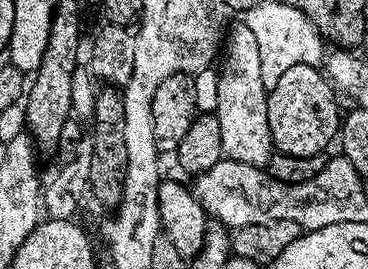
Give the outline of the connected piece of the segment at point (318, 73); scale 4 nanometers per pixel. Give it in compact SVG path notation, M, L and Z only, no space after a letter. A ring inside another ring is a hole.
M293 65L291 69L286 69L286 73L282 73L282 77L278 80L278 85L268 91L268 105L267 116L270 123L270 137L272 138L272 146L276 151L286 153L290 157L314 157L315 155L323 155L329 149L328 146L333 146L334 140L339 136L340 125L342 122L342 110L336 104L337 92L334 90L331 82L326 78L325 72L320 67L311 67L310 65Z

